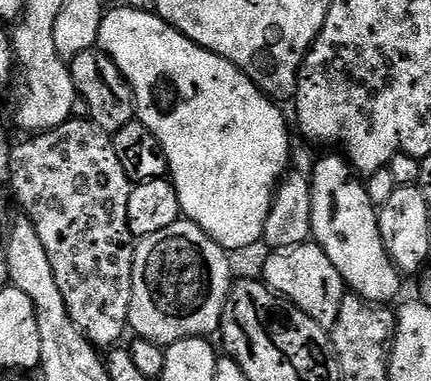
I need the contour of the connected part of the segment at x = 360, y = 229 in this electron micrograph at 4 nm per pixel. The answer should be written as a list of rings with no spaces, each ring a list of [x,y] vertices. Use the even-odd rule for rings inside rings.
[[[326,153],[310,175],[312,189],[312,239],[328,253],[342,280],[353,294],[369,303],[389,304],[404,282],[390,260],[378,224],[379,208],[368,197],[366,184],[341,154]]]

